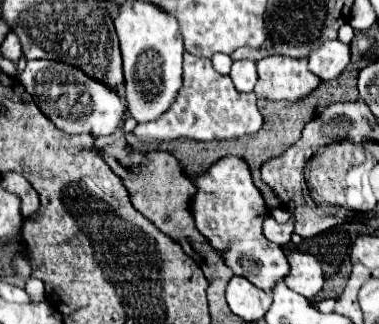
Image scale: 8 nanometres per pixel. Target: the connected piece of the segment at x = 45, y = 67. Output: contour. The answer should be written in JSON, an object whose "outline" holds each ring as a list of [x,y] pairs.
{"outline":[[[27,61],[23,73],[19,73],[19,81],[39,105],[39,109],[65,133],[79,135],[89,133],[93,137],[113,135],[121,129],[121,115],[125,105],[107,85],[89,79],[79,69],[59,63],[59,61]]]}

